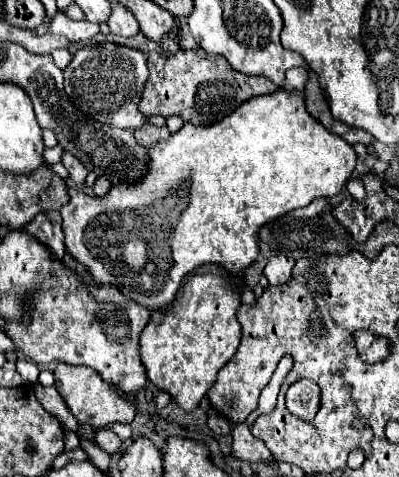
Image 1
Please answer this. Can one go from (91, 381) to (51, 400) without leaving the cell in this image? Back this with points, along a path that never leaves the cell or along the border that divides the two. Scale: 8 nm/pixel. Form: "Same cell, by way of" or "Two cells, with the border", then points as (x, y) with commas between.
Two cells, with the border (55, 385), (57, 392), (63, 398), (63, 402), (67, 404), (67, 408), (71, 410), (71, 414), (75, 416), (80, 425)

